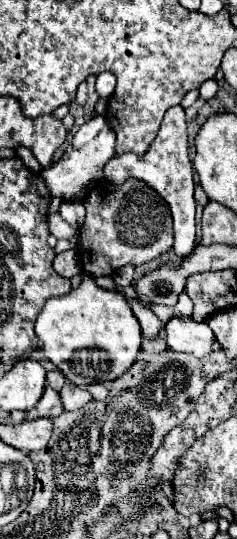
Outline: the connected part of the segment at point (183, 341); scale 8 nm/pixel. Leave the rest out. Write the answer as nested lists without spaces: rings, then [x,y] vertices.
[[[172,318],[164,324],[164,340],[170,350],[190,352],[190,354],[202,358],[212,350],[210,348],[212,338],[214,338],[214,334],[206,322]]]

